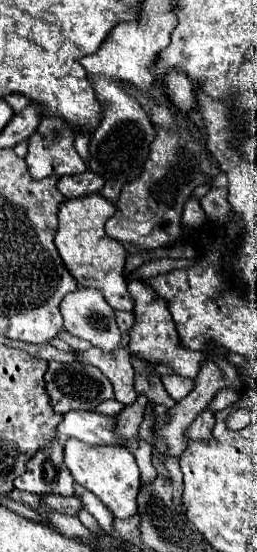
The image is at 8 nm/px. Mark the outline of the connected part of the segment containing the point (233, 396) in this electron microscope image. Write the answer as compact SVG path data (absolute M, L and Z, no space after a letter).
M223 389L223 391L219 391L219 393L215 395L215 399L207 405L207 409L209 409L211 413L217 413L217 411L225 409L227 405L233 405L235 401L239 401L237 393L235 393L233 389Z

